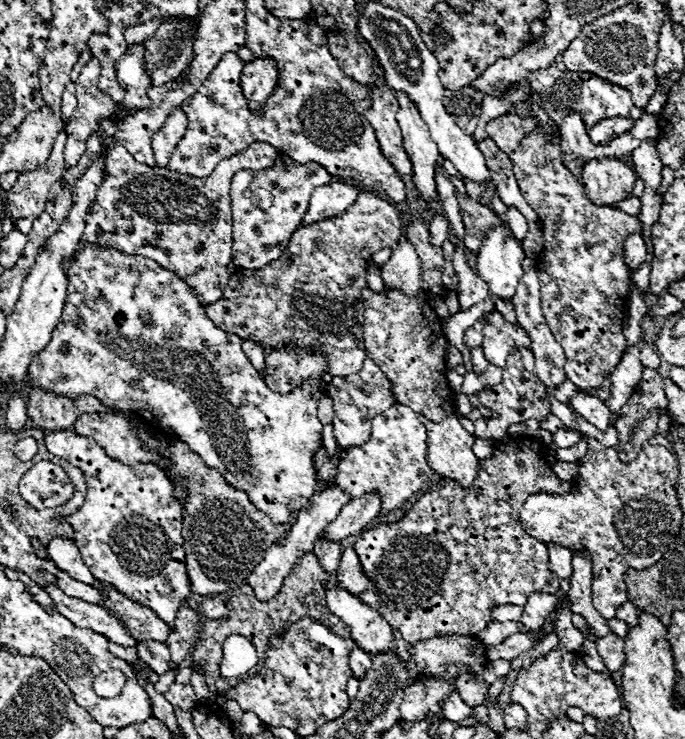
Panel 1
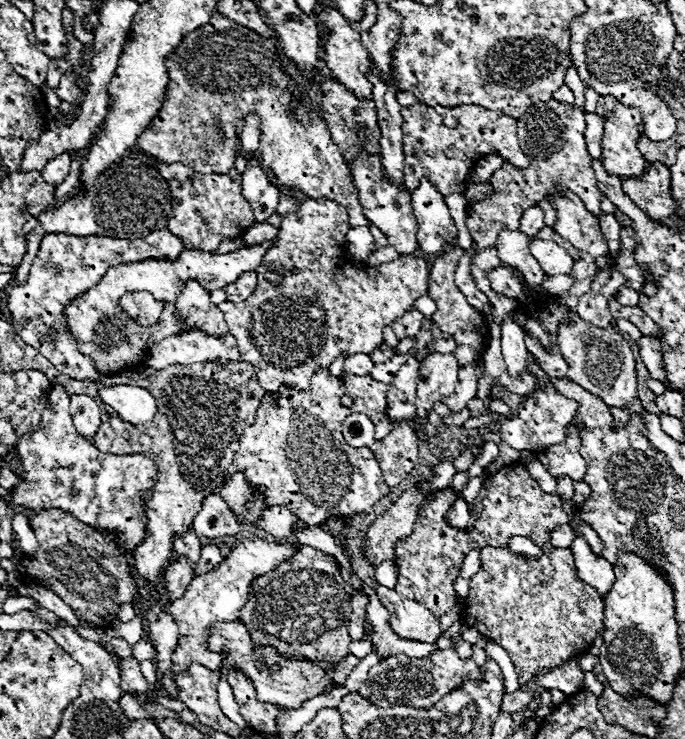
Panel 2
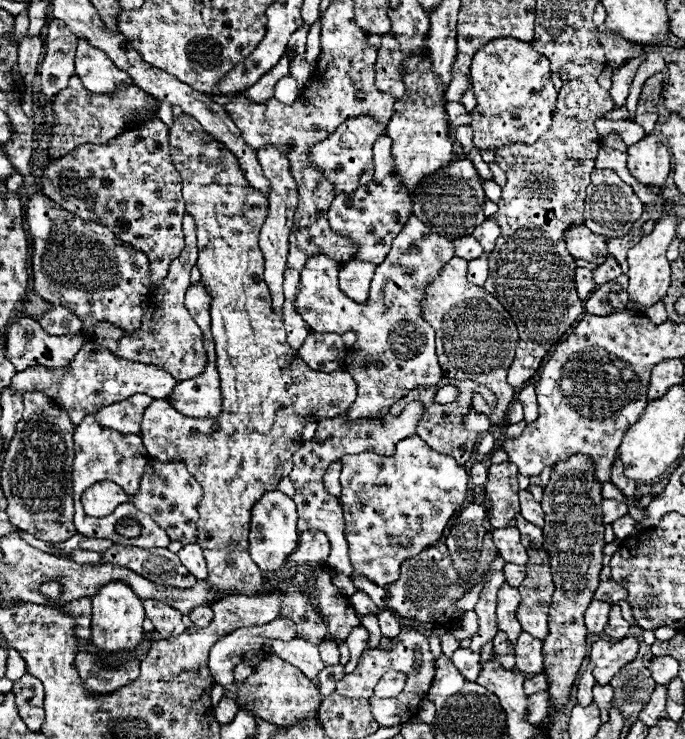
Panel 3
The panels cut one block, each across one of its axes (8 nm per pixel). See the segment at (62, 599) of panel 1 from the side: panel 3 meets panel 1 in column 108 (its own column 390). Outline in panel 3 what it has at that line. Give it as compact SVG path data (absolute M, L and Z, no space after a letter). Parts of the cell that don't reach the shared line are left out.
M390 610L378 612L378 622L380 622L380 630L382 630L382 636L384 638L394 640L400 634L400 624L398 624L396 616Z

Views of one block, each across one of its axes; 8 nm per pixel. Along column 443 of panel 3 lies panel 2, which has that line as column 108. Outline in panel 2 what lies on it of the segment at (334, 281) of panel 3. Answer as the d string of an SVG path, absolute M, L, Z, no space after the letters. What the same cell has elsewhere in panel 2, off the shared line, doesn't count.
M48 234L44 236L44 240L40 242L40 252L30 268L30 276L28 276L28 282L22 284L22 286L12 286L10 292L8 292L8 310L12 314L12 328L14 332L32 348L36 348L44 358L48 358L54 368L60 372L60 374L66 374L66 376L72 376L76 380L104 380L108 378L106 374L100 374L96 370L96 362L82 354L78 350L78 344L76 344L76 338L72 336L70 328L68 328L68 320L66 320L66 314L64 314L64 308L78 300L84 292L88 292L90 288L94 288L100 278L106 274L106 270L110 266L118 266L118 264L112 264L110 262L110 236L66 236L66 234Z

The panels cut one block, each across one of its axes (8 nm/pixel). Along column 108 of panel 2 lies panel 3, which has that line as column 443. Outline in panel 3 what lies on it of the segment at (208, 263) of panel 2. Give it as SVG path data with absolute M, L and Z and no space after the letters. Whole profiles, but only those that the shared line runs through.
M456 256L440 270L440 276L426 288L422 300L422 318L436 332L436 352L444 376L470 378L476 384L490 388L496 394L496 406L488 406L480 394L474 394L472 408L480 414L486 414L494 424L500 424L504 422L506 410L516 394L516 390L506 382L506 374L514 360L518 330L510 314L490 292L466 280L466 270L468 262L456 260Z

